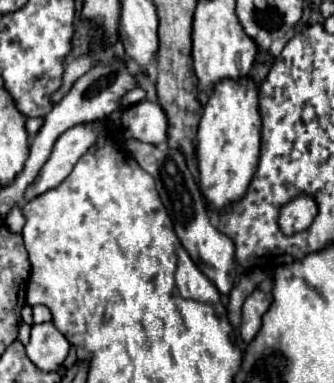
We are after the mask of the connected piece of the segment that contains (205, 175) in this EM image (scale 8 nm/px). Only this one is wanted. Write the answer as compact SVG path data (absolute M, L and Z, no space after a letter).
M250 76L232 80L220 80L200 118L198 124L198 170L200 170L200 186L204 198L210 202L210 208L222 210L226 202L234 202L234 198L242 198L250 178L258 166L260 156L260 104L258 104L258 86Z

